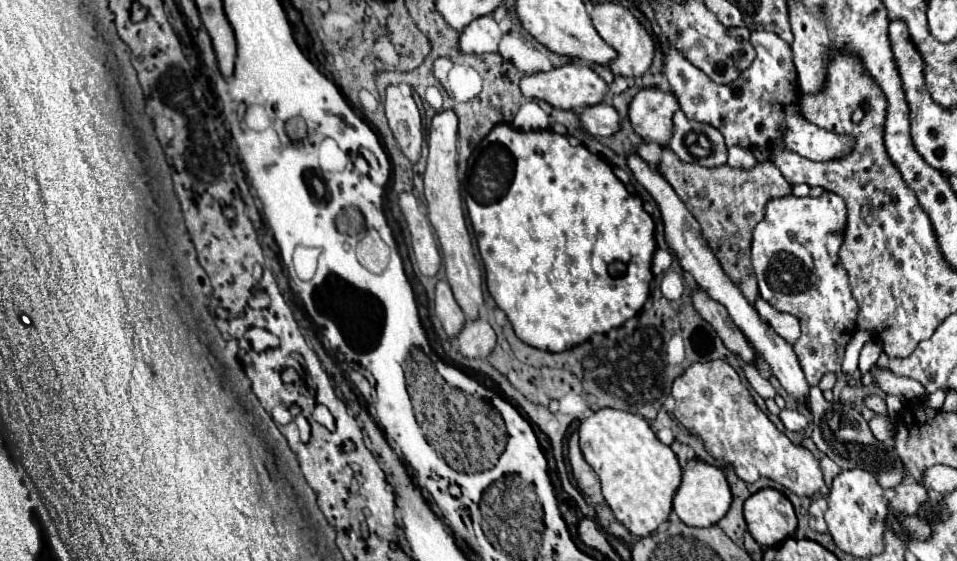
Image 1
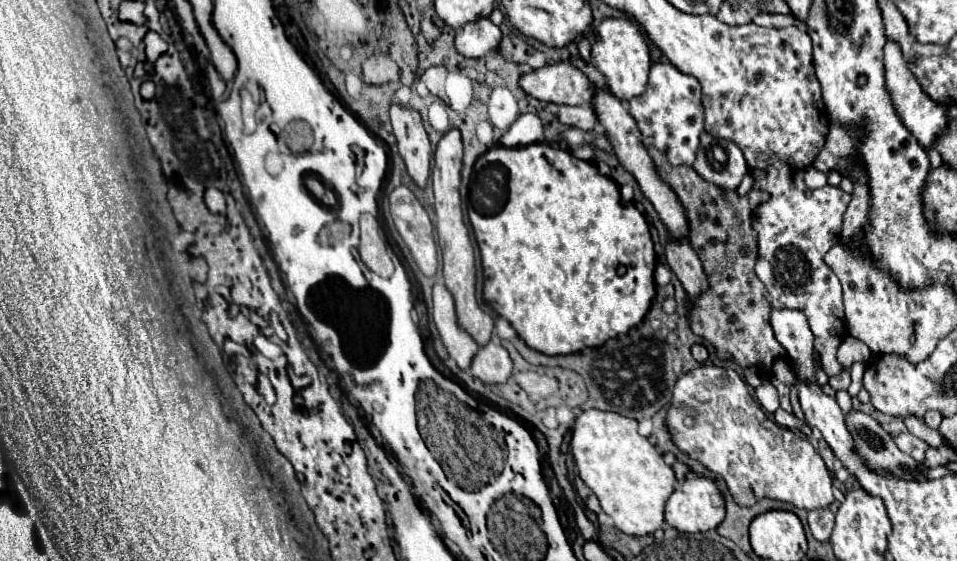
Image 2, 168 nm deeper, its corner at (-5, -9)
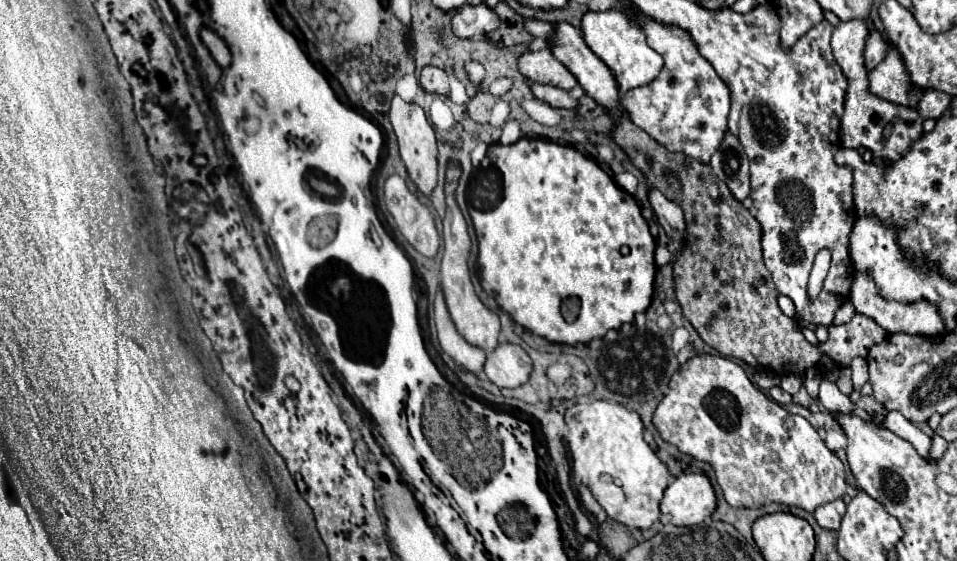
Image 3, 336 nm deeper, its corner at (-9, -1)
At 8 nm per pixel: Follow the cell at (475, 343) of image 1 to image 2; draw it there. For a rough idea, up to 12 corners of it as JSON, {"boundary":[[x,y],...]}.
{"boundary":[[489,341],[475,353],[469,373],[489,385],[507,381],[507,349]]}

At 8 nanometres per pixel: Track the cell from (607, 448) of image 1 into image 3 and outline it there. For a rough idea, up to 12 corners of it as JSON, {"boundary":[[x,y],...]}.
{"boundary":[[565,411],[573,475],[605,513],[649,529],[671,481],[635,411]]}

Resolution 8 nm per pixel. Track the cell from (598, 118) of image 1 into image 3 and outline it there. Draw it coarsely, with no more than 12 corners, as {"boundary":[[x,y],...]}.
{"boundary":[[531,83],[531,91],[539,101],[551,107],[573,109],[575,99],[567,91],[553,85]]}

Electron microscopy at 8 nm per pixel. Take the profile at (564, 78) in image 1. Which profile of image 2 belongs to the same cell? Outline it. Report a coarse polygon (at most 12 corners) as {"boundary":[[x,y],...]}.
{"boundary":[[573,63],[545,65],[521,89],[555,105],[591,105],[595,85]]}

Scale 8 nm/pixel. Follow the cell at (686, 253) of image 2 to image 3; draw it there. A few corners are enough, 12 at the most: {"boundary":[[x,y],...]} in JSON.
{"boundary":[[657,187],[649,189],[649,203],[659,225],[683,243],[683,211]]}

